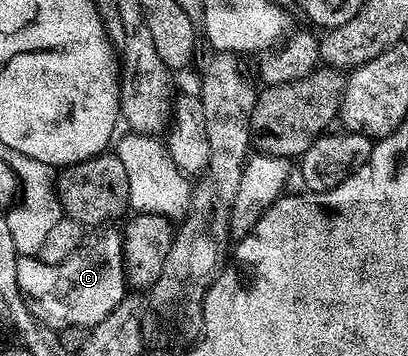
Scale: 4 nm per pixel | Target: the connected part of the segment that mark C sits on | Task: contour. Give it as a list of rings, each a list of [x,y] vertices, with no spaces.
[[[104,229],[99,232],[97,239],[89,238],[78,250],[70,257],[66,257],[66,261],[62,261],[58,265],[46,265],[39,257],[20,257],[16,261],[16,272],[18,273],[18,285],[20,286],[20,293],[27,302],[27,307],[31,311],[34,318],[44,323],[48,327],[55,329],[63,329],[62,327],[84,327],[83,329],[91,329],[98,325],[104,315],[109,314],[115,306],[111,303],[111,299],[117,299],[121,302],[126,296],[126,280],[124,278],[124,236],[119,230],[108,231],[112,229]]]

